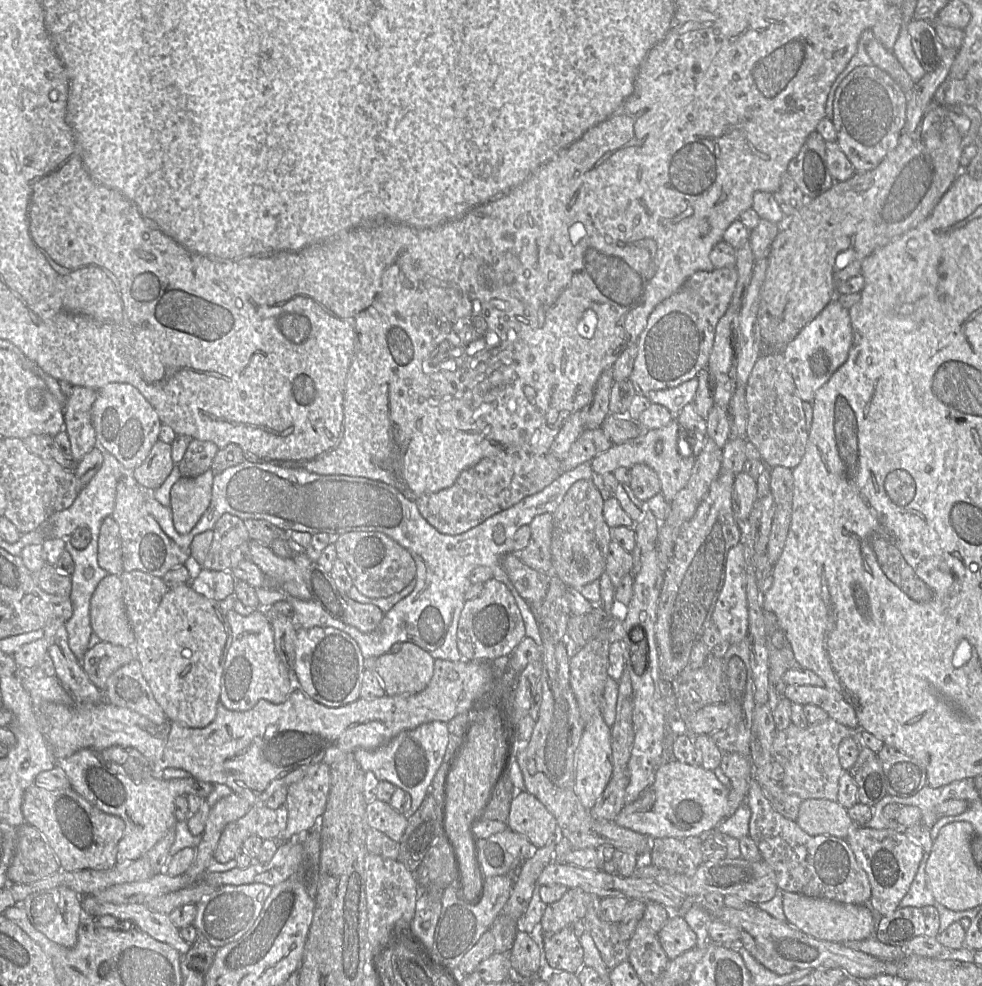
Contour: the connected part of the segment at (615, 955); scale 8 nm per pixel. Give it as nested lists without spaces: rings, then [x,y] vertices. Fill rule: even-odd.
[[[592,896],[585,916],[582,918],[585,931],[592,937],[601,958],[609,970],[615,968],[623,961],[628,960],[628,942],[623,941],[619,934],[619,923],[603,922],[598,917],[600,898]]]

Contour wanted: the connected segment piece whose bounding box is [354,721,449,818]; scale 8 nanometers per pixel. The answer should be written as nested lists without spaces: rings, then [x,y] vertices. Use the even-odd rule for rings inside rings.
[[[432,721],[414,729],[402,731],[378,749],[358,749],[354,752],[354,756],[365,772],[373,772],[379,781],[388,781],[411,796],[411,808],[405,812],[408,818],[418,810],[430,791],[432,780],[443,762],[448,738],[447,724]]]

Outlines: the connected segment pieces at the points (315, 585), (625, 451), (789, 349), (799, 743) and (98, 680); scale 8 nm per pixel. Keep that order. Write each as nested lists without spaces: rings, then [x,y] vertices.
[[[294,547],[293,561],[301,570],[311,599],[320,605],[331,617],[353,626],[363,633],[370,633],[376,630],[384,613],[373,604],[362,604],[349,598],[346,593],[340,591],[330,573],[325,571],[318,562],[312,561],[304,552]]]
[[[674,416],[674,419],[668,426],[659,429],[642,430],[642,433],[634,439],[622,444],[612,444],[608,450],[600,453],[590,461],[592,470],[596,474],[603,475],[613,473],[618,467],[630,469],[635,464],[645,464],[656,472],[661,483],[661,493],[665,500],[671,503],[689,481],[697,459],[692,455],[692,451],[689,452],[689,442],[685,443],[685,447],[681,448],[685,454],[691,454],[691,456],[685,457],[679,453],[679,429],[677,416]]]
[[[835,298],[783,349],[786,366],[802,401],[812,403],[815,392],[847,360],[853,341],[849,310]]]
[[[828,717],[817,725],[800,728],[791,723],[787,728],[778,730],[774,736],[771,754],[784,769],[780,785],[785,792],[799,796],[803,801],[811,798],[837,801],[839,778],[845,771],[839,761],[838,747],[847,737],[854,737],[858,750],[865,746],[860,738],[860,729],[853,729]]]
[[[100,641],[85,652],[82,667],[90,681],[104,693],[108,678],[135,658],[133,647],[121,647]]]

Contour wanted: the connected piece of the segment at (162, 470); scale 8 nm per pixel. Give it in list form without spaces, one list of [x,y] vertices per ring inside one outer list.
[[[161,440],[155,442],[143,463],[132,472],[137,483],[146,490],[159,488],[174,467],[171,453],[170,444]]]

